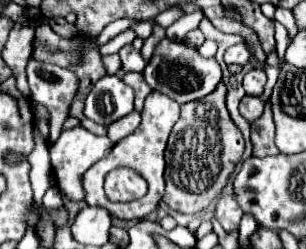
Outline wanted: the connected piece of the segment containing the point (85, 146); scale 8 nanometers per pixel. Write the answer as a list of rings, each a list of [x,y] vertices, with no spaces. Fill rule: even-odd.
[[[73,127],[73,129],[63,131],[61,137],[57,139],[57,143],[49,147],[53,177],[55,177],[55,185],[61,191],[61,195],[67,197],[69,201],[85,201],[85,189],[81,185],[83,173],[91,165],[95,165],[99,159],[103,159],[111,149],[113,149],[113,143],[109,137],[97,137],[83,127]]]

